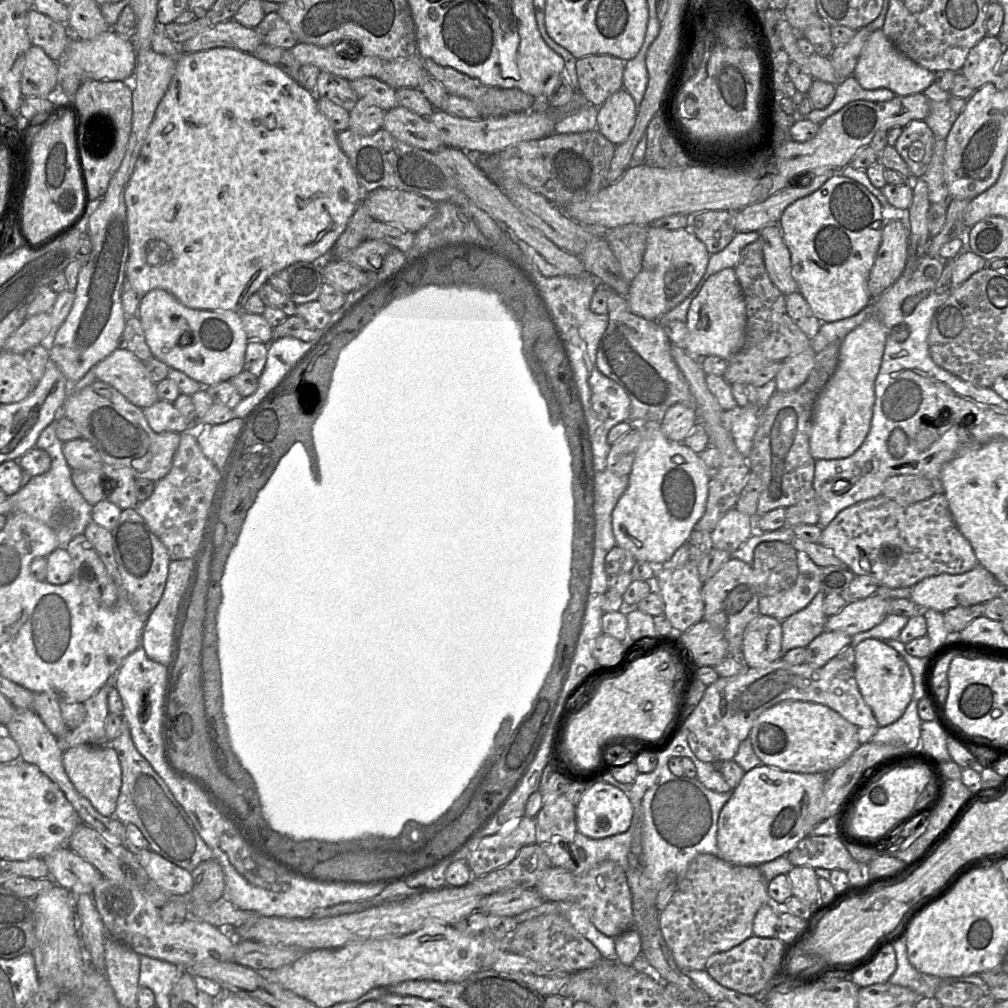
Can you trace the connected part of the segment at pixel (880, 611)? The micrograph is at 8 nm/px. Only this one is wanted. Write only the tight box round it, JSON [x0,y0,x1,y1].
[825,594,892,636]

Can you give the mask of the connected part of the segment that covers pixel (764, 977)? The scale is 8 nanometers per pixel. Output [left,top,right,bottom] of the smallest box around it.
[706,935,784,996]

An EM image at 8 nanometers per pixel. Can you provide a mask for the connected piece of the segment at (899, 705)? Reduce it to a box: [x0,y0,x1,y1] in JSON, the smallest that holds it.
[855,639,914,727]

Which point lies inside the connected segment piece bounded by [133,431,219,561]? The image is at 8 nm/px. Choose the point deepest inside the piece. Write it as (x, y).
(176, 512)

